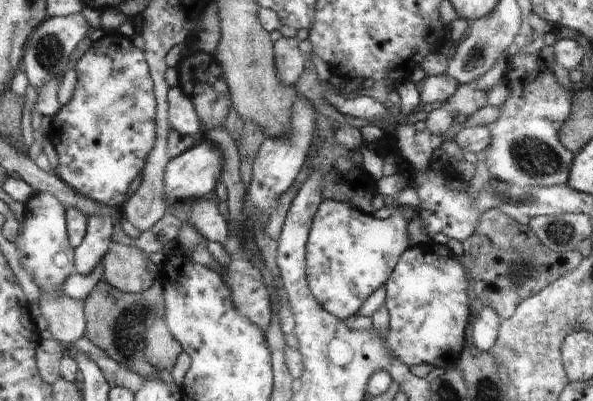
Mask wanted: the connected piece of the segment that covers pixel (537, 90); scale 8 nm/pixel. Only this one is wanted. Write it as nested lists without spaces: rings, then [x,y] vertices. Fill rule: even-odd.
[[[540,51],[516,57],[505,78],[510,93],[500,106],[500,118],[489,126],[491,141],[485,148],[485,163],[492,181],[511,185],[518,191],[531,191],[533,186],[567,185],[576,154],[561,144],[561,124],[551,124],[551,110],[559,114],[569,110],[571,92],[565,92],[555,74],[549,72]]]

